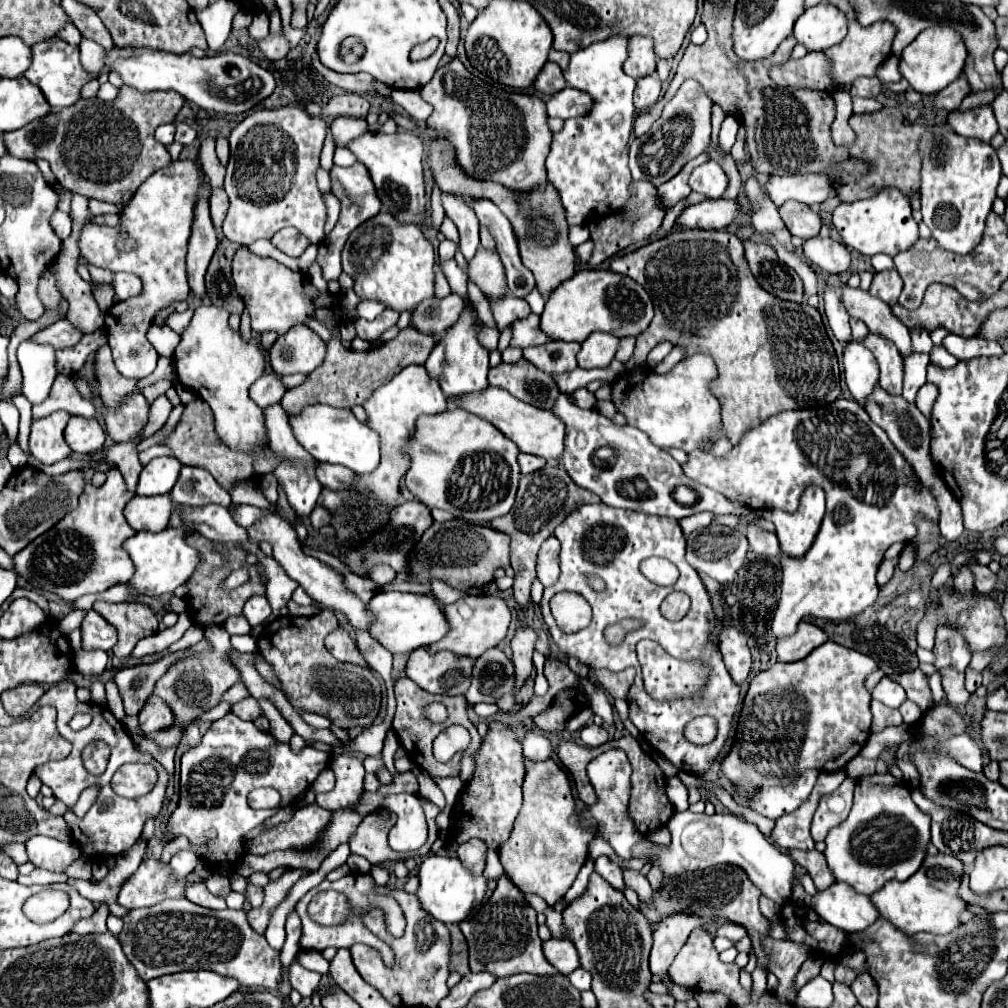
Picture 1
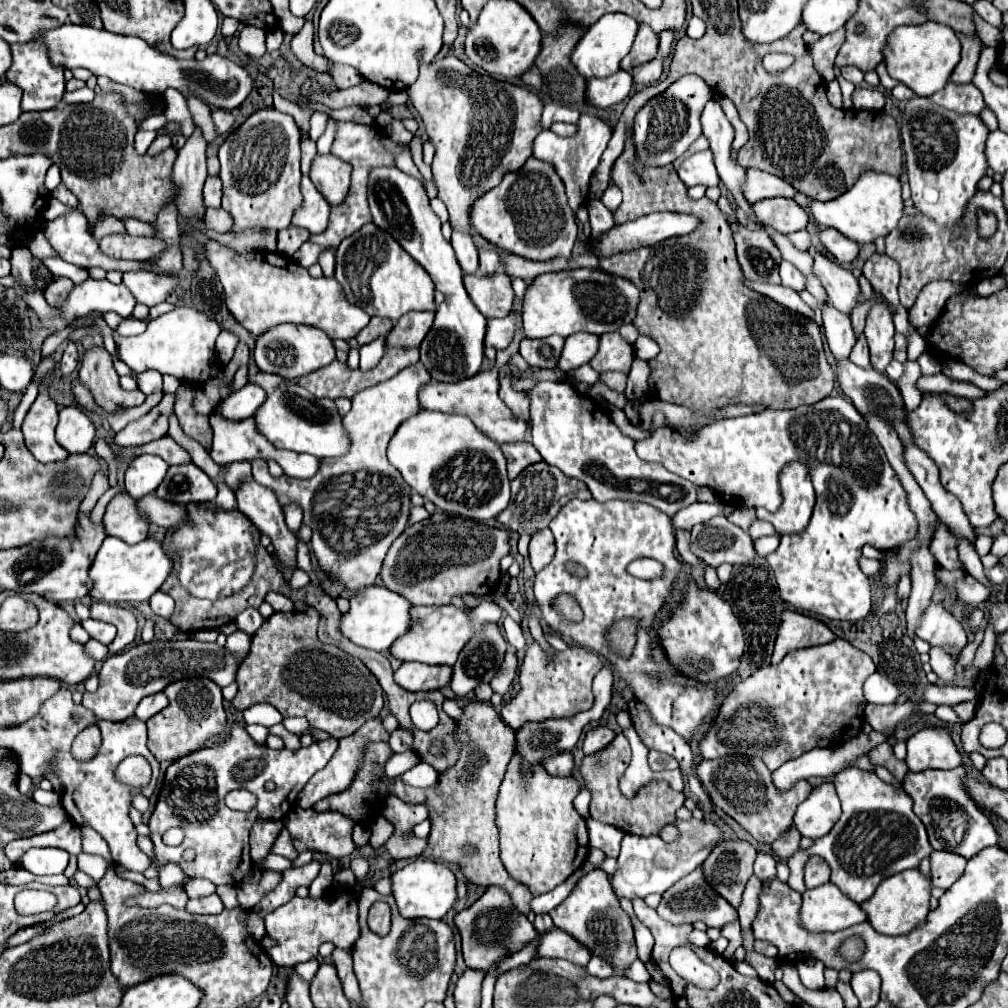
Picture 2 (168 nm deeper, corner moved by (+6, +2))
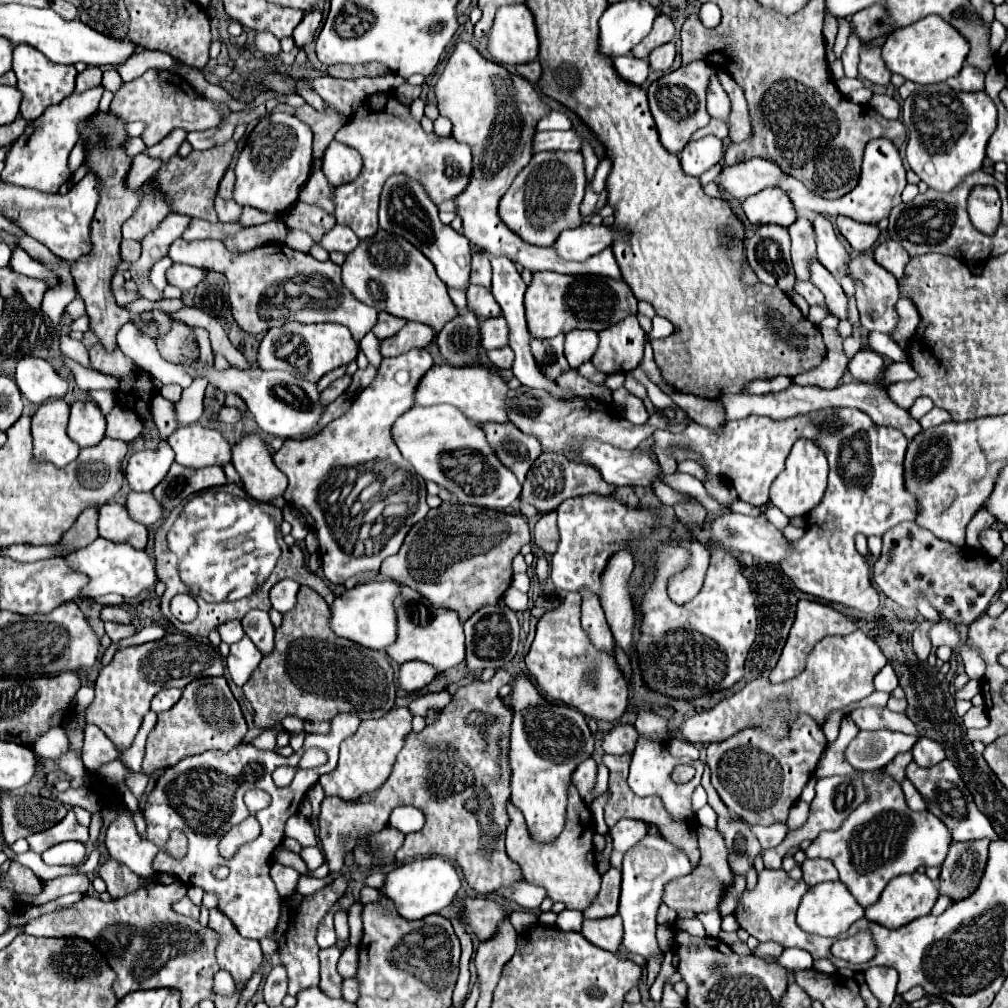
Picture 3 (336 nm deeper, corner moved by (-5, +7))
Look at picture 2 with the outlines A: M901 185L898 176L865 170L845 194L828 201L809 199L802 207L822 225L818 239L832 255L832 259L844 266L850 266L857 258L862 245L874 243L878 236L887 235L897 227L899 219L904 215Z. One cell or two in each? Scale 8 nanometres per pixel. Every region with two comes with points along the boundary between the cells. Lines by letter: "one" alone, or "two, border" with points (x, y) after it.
A: two, border (823, 228), (834, 227), (861, 245)

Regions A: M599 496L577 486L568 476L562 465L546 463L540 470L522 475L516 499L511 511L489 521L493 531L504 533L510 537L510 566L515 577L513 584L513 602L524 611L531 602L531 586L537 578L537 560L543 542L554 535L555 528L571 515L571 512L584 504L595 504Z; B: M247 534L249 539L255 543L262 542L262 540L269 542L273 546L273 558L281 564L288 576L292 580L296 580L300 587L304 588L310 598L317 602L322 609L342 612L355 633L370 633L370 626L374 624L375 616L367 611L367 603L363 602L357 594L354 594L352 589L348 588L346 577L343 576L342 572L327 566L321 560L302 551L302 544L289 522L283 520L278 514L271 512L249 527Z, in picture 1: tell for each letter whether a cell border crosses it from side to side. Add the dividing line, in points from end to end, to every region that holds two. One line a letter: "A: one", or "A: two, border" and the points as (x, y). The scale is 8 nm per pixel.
A: one
B: one

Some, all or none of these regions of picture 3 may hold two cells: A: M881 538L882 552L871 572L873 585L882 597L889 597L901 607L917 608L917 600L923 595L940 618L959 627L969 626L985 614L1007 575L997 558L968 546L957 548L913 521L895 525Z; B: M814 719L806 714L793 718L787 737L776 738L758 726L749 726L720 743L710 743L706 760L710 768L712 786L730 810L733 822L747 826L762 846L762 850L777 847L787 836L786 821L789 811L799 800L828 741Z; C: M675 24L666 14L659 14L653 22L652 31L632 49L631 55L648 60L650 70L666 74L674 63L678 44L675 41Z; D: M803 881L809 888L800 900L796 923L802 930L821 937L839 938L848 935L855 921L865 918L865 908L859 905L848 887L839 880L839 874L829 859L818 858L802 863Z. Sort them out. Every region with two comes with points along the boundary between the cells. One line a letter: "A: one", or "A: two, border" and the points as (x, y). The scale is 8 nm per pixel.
A: one
B: two, border (732, 815), (734, 813), (748, 823), (768, 825), (782, 822), (784, 824)
C: two, border (674, 40), (658, 45), (649, 54), (647, 59)
D: two, border (838, 880), (827, 880), (809, 886)

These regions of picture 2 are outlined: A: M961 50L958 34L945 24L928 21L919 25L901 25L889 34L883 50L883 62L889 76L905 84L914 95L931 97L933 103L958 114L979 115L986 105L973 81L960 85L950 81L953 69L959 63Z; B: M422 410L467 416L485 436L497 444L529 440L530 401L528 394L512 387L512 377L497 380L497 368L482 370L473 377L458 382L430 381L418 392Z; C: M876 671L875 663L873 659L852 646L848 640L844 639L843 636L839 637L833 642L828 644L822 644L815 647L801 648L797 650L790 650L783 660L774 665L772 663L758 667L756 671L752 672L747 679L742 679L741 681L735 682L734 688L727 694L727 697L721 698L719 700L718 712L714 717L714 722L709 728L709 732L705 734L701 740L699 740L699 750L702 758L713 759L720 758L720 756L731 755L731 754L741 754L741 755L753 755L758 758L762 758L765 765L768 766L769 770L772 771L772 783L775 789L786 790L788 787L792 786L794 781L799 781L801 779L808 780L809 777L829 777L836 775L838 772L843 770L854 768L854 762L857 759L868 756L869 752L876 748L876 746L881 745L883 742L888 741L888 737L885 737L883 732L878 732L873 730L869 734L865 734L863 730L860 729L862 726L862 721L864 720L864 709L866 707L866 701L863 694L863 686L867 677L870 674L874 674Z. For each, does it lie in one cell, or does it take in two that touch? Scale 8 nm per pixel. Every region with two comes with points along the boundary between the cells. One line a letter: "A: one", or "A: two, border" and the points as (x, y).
A: two, border (949, 81), (940, 89), (931, 96)
B: two, border (499, 378), (498, 395), (501, 401), (516, 416), (526, 420)
C: two, border (860, 730), (832, 747), (813, 747), (802, 752), (772, 771)

